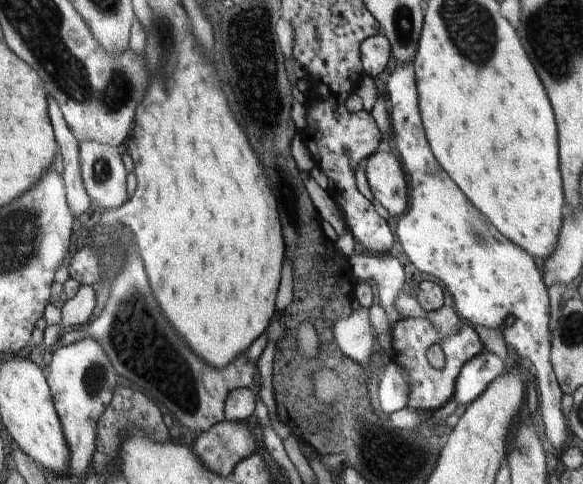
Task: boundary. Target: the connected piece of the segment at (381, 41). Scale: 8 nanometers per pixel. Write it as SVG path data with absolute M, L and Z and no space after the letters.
M378 33L376 37L364 39L360 43L360 63L364 75L374 79L378 73L382 73L388 63L388 55L390 55L390 45L384 35Z

